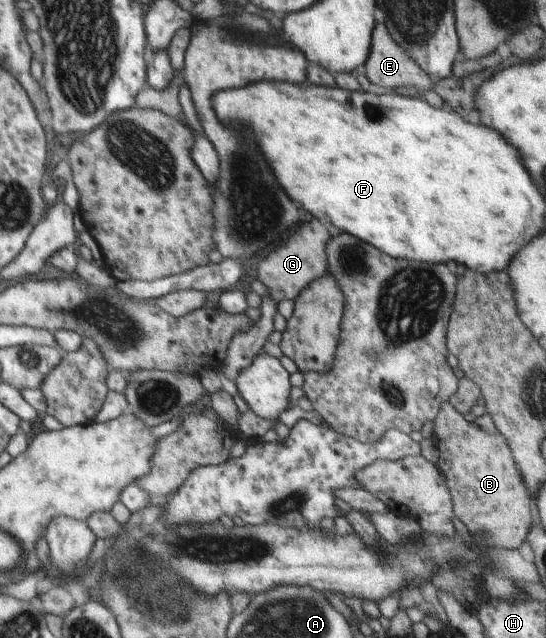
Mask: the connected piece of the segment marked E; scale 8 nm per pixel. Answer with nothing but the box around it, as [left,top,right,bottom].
[363,23,434,91]

